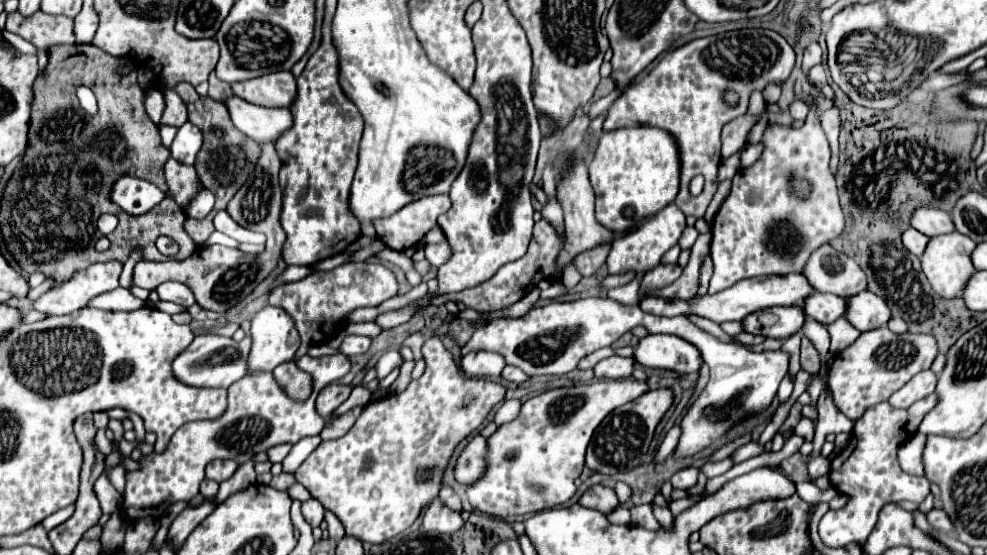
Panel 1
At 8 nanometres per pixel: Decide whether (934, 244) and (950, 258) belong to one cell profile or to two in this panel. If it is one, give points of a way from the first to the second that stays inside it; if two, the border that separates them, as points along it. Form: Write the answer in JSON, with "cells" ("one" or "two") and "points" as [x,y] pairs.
{"cells":"one","points":[[939,256]]}

